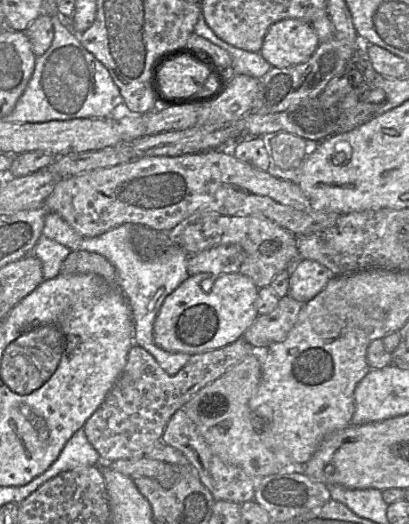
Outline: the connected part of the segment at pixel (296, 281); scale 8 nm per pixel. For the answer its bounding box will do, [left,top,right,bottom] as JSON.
[289,259,334,303]

